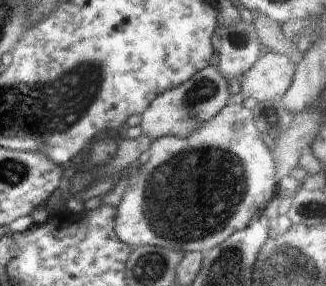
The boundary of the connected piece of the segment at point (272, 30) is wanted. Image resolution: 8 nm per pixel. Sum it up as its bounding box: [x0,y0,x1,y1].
[254,16,305,65]

